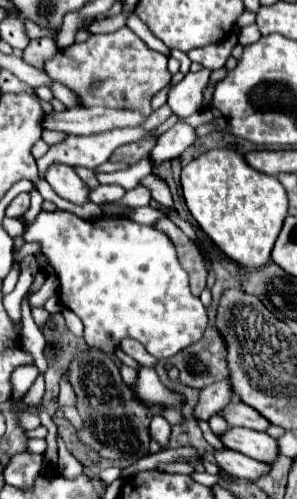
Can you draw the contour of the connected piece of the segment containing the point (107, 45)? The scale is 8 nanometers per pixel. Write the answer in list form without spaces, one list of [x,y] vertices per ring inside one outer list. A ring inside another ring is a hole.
[[[127,26],[111,34],[93,34],[81,44],[71,44],[43,64],[43,72],[75,90],[85,106],[107,106],[107,108],[133,108],[149,116],[151,98],[155,92],[165,88],[171,80],[167,70],[167,56],[151,50],[135,32]],[[93,80],[101,80],[99,88],[91,88]]]

